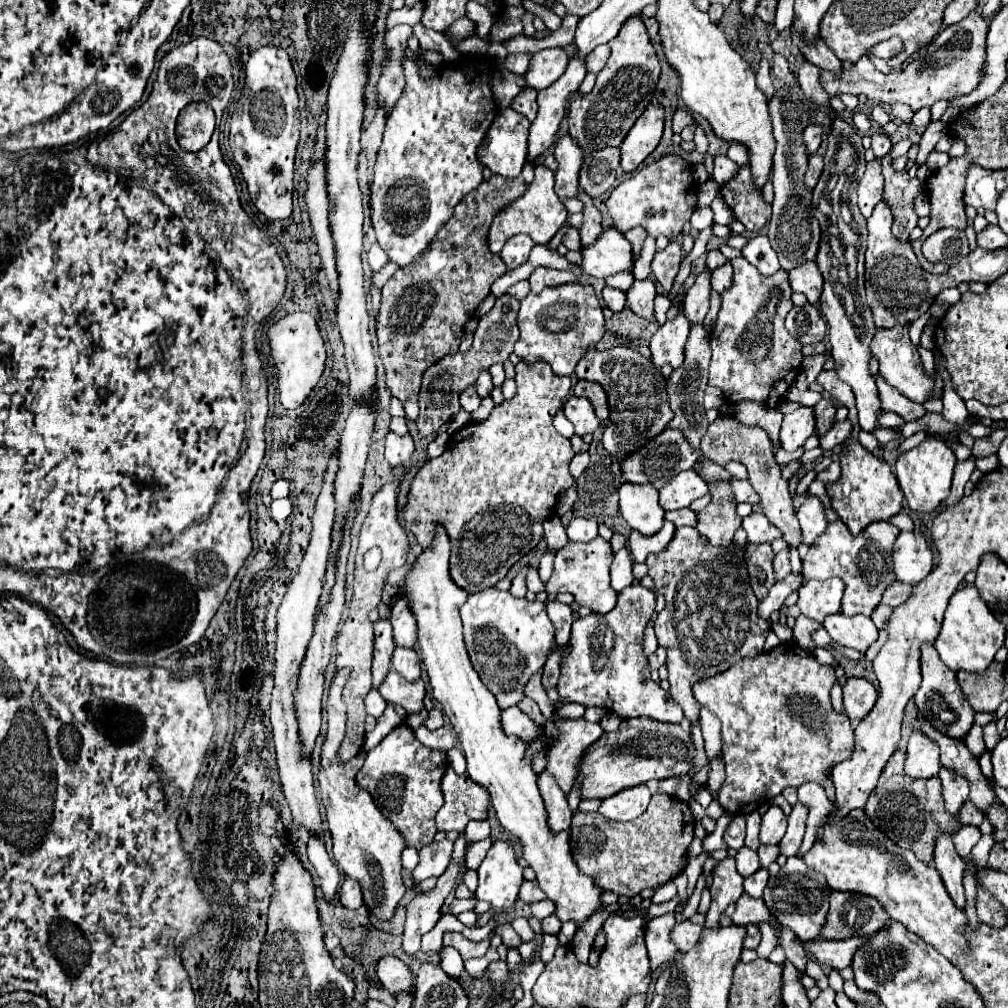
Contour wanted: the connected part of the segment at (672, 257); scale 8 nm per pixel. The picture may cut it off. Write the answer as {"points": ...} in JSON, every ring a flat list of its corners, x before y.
{"points":[[670,242,664,250,656,252,656,256,652,260,652,274,666,292,672,288,672,282,678,274,680,260,682,260,682,254,680,254,678,242]]}

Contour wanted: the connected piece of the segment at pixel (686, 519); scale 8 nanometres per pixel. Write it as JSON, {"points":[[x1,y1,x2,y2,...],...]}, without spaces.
{"points":[[680,508,676,512,666,512,666,518,672,520,676,526,696,526,698,514,692,508]]}

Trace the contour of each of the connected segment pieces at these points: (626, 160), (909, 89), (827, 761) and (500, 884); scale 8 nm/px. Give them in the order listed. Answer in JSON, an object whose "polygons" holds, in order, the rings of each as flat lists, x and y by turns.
{"polygons":[[[654,102,642,112,642,116,630,128,630,134,626,134,620,146,624,172,636,170,646,160,646,156,658,146,662,138,662,128,664,128,664,106]],[[970,12,964,20,938,32,934,40,924,46,924,52,918,52,902,68,882,74,872,66,868,58,860,58,852,70,844,70,842,74,822,70,822,86,832,96,838,96,842,92,864,94,868,100,882,102,884,106,892,106,896,102,908,104,914,112,924,106,930,108,938,100,952,102,956,96,970,94,984,78,986,30,988,22,978,12]],[[782,642,770,652,730,666,726,672,694,684,694,696,700,706,708,708,722,724,722,754,726,762,726,780,720,786,718,802,726,812,754,812,760,804,770,802,788,786,802,786,804,782,818,782,830,800,834,800,834,784,828,770,838,762,850,758,854,748,854,730,850,718,832,708,830,688,836,676,832,666,816,662,812,652,798,648,794,642]],[[494,842,478,868,476,898,492,904,494,910,510,908,518,898,522,868,516,862,514,848,508,842]]]}

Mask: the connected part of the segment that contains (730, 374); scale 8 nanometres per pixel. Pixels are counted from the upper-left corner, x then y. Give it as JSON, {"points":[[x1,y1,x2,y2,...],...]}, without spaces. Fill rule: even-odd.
{"points":[[734,258,730,260,734,268,732,276,732,286,726,288,720,298,722,306,718,312,716,326,710,334,710,348,712,348,712,360,710,360,710,380,708,384,718,386,726,400,730,402,740,402,740,400,752,400,758,404,764,404,768,408,774,408,778,400,782,400,792,386,794,378,800,372,800,362,802,362,802,344,788,334,784,328,784,318,792,310,792,290,788,284,788,272,778,270,774,276,762,276,748,260,744,258]]}

